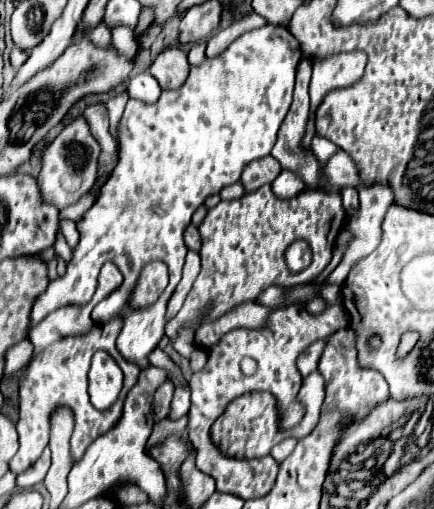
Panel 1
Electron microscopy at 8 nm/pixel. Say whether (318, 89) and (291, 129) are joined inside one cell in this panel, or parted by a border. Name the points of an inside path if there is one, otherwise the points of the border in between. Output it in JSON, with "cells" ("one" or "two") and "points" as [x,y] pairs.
{"cells":"two","points":[[310,148],[303,145],[303,139],[307,132],[307,123],[310,121],[311,114],[310,82],[312,80],[313,61]]}

